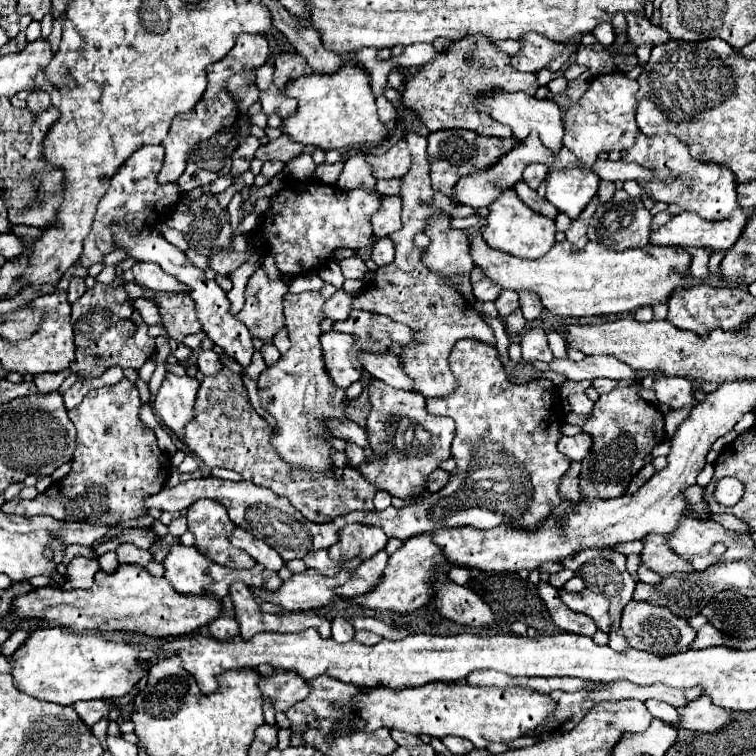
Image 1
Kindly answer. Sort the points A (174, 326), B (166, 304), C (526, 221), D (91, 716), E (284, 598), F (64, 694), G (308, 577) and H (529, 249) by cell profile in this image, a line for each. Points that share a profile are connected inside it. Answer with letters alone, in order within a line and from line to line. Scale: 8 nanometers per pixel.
A B
C H
D
E G
F

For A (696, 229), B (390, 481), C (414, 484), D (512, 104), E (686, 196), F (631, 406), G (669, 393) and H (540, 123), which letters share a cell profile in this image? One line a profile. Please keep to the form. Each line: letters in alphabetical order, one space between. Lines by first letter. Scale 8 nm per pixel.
A
B C
D H
E
F
G

